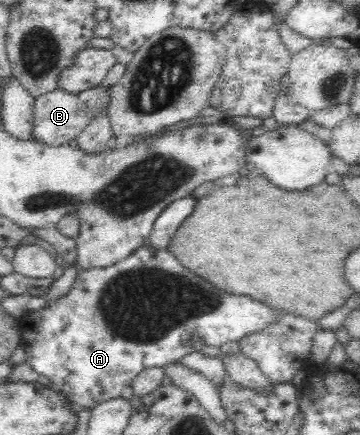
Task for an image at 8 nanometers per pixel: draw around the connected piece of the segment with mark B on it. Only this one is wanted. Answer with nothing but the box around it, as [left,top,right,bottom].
[32,84,111,146]

